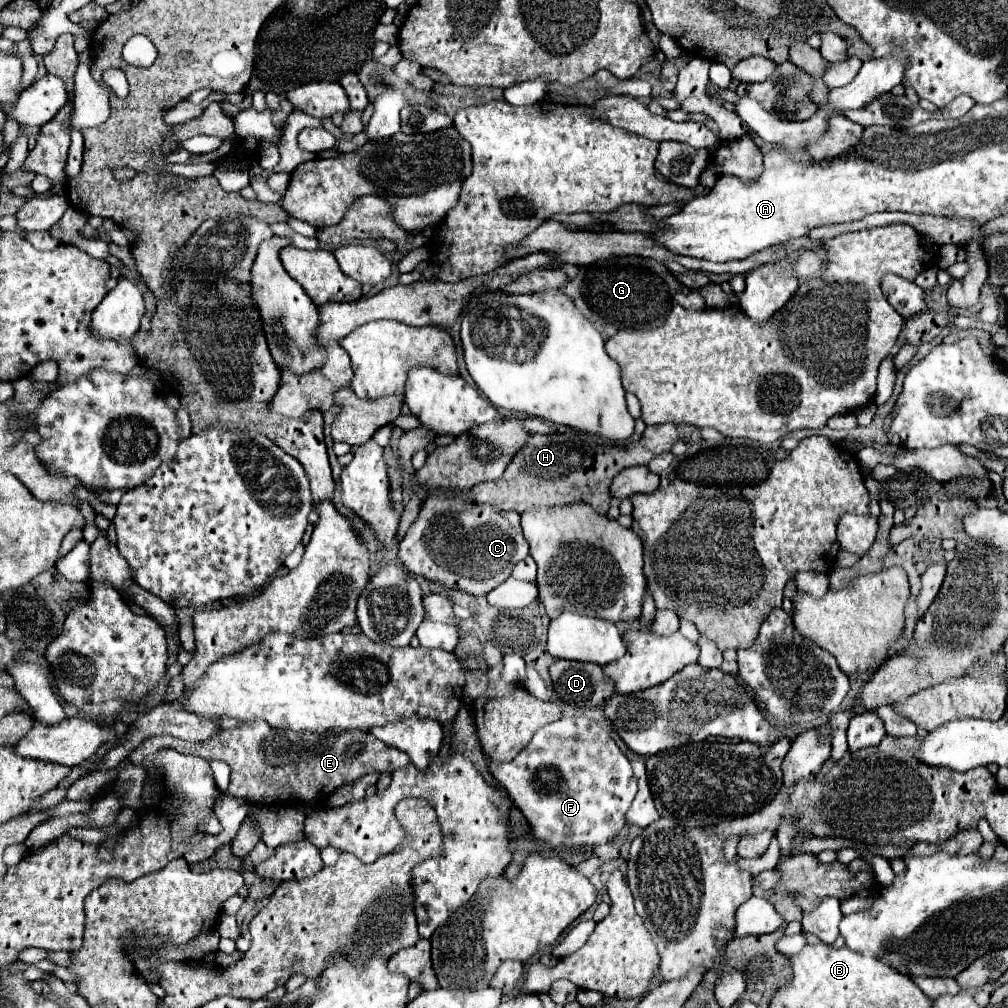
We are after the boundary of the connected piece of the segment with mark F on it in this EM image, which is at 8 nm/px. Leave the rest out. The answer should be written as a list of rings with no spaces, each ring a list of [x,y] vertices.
[[[563,716],[543,726],[515,760],[489,768],[527,818],[533,838],[551,848],[611,842],[627,824],[625,814],[637,794],[629,760],[609,732],[587,716]]]

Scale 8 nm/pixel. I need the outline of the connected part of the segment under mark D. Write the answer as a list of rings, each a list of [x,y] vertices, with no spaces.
[[[555,660],[549,666],[549,676],[557,698],[577,708],[601,708],[615,692],[603,668],[591,662]]]

